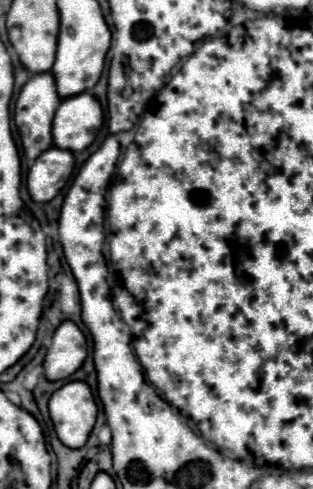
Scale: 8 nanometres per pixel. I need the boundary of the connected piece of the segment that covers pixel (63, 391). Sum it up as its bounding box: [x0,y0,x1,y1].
[50,380,98,448]

